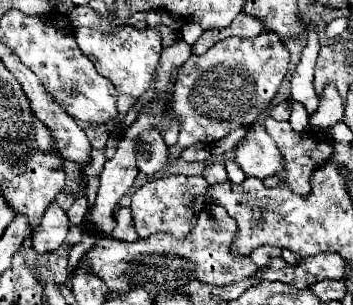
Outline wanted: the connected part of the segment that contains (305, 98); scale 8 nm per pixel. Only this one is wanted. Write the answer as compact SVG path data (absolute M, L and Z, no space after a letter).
M319 31L309 33L309 41L307 41L301 61L291 77L291 89L289 89L291 97L295 101L303 103L309 115L317 109L317 93L313 89L313 69L315 69L319 47L321 47L319 45Z

